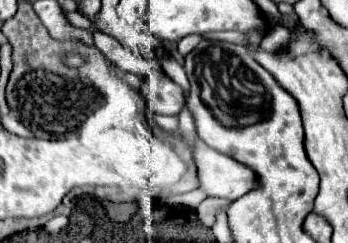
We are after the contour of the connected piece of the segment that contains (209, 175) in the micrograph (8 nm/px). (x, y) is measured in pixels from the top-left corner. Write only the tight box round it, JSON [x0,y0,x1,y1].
[174,109,258,201]

